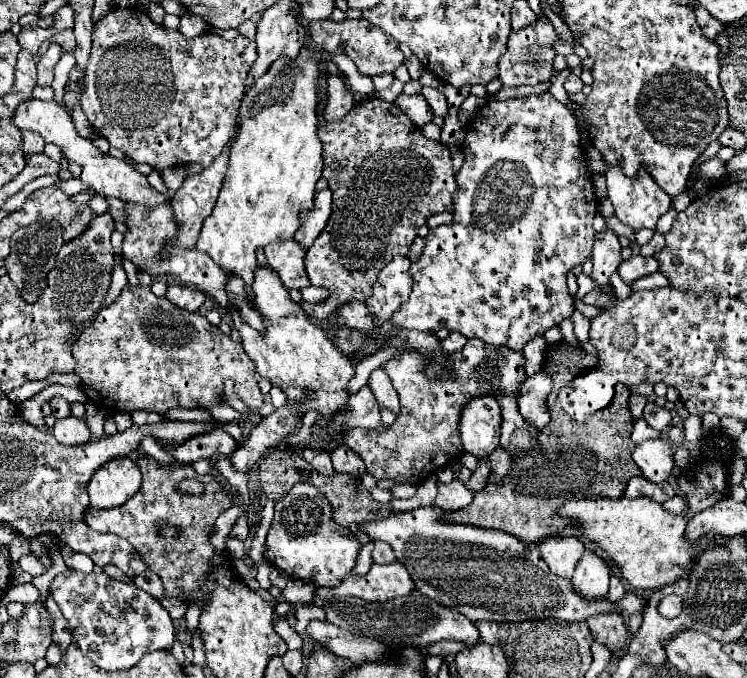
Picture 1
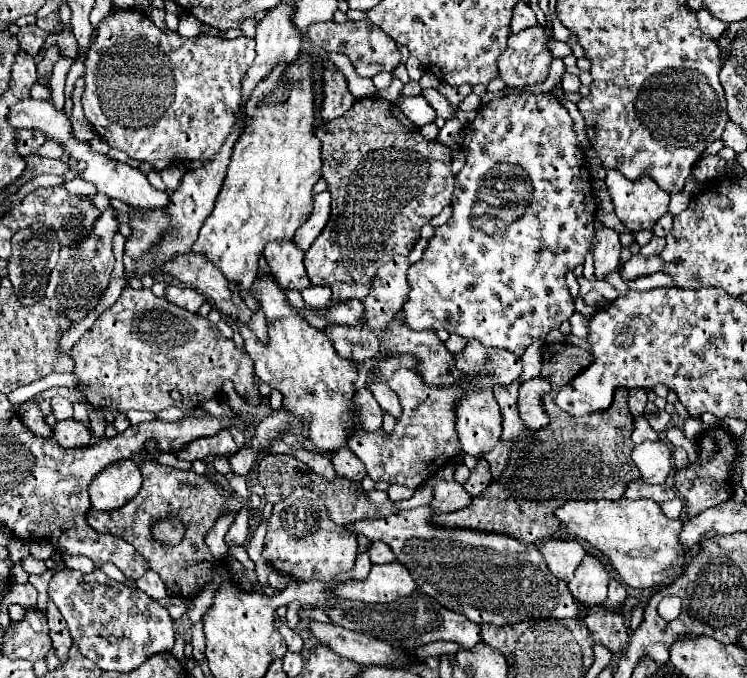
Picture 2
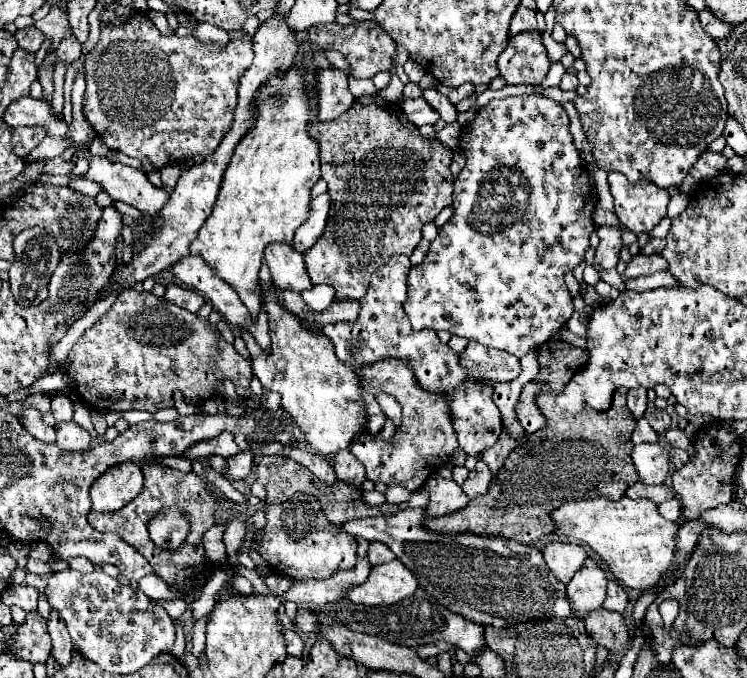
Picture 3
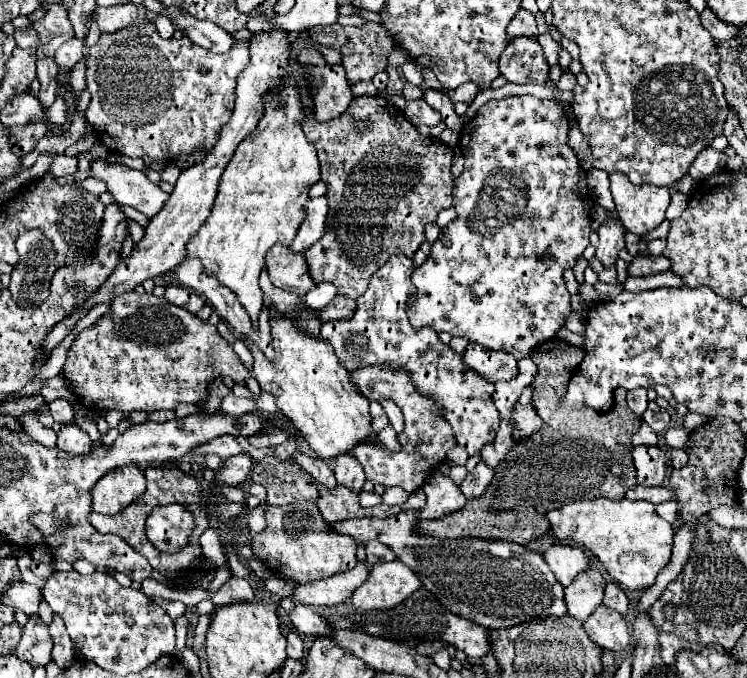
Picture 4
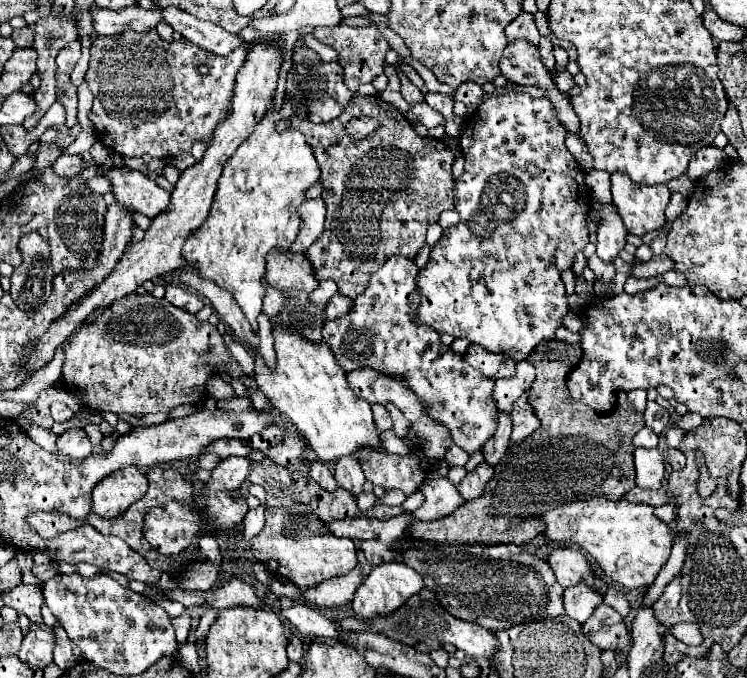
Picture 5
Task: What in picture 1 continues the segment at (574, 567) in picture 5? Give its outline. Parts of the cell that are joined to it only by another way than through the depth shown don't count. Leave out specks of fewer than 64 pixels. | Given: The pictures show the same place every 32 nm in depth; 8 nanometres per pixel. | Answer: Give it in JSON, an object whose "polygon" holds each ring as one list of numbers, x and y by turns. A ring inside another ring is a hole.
{"polygon":[[570,536,570,538,548,538,548,540,542,540,538,544,538,550,542,554,542,558,546,560,548,568,552,574,560,576,560,578,572,578,572,572,580,560,580,556,584,554,584,544]]}

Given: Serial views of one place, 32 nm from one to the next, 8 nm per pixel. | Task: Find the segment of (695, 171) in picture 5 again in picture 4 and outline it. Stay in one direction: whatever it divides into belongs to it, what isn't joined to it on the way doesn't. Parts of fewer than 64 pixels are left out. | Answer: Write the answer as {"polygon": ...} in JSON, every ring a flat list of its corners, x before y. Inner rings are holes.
{"polygon":[[704,148,704,152,700,152,700,156,696,156,696,160,692,162,692,168,688,174,694,180,704,180,714,172,724,170,726,162,728,162,728,156,724,152,714,148]]}

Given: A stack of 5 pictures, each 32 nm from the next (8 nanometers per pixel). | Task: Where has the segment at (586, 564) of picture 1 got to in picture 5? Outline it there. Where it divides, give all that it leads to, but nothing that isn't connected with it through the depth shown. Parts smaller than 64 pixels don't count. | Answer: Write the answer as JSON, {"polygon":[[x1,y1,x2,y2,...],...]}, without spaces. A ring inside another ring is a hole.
{"polygon":[[576,584,564,590,564,612,566,616,570,616,572,620,578,620,580,624,584,624,592,616,594,608,600,602,602,602,602,596,592,588,588,588,586,584]]}

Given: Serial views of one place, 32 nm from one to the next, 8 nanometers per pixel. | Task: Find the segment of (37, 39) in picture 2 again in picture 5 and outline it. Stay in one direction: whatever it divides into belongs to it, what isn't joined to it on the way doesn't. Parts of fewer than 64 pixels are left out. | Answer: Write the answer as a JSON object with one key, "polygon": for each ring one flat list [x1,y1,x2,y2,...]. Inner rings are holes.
{"polygon":[[24,26,20,30,16,30,16,48,28,48,34,44,34,28,32,26]]}

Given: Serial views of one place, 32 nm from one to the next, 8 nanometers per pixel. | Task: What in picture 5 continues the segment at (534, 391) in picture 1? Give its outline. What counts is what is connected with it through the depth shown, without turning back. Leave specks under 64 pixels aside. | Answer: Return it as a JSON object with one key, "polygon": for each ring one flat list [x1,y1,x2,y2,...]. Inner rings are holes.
{"polygon":[[524,392,524,394,514,402,512,412,510,412,512,422,514,422,514,430,512,430,512,436,510,436,512,442,520,442,522,438,530,436,530,434,540,426,540,420,534,416,534,410,530,408,526,396,528,396,528,394]]}

